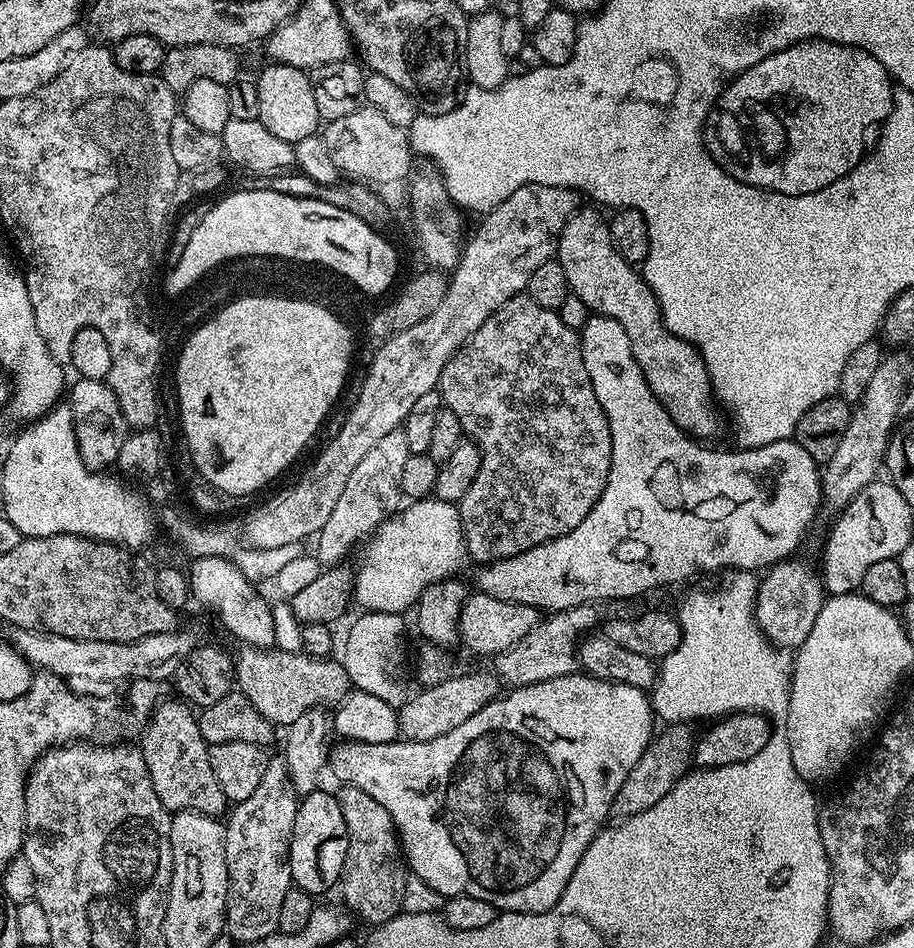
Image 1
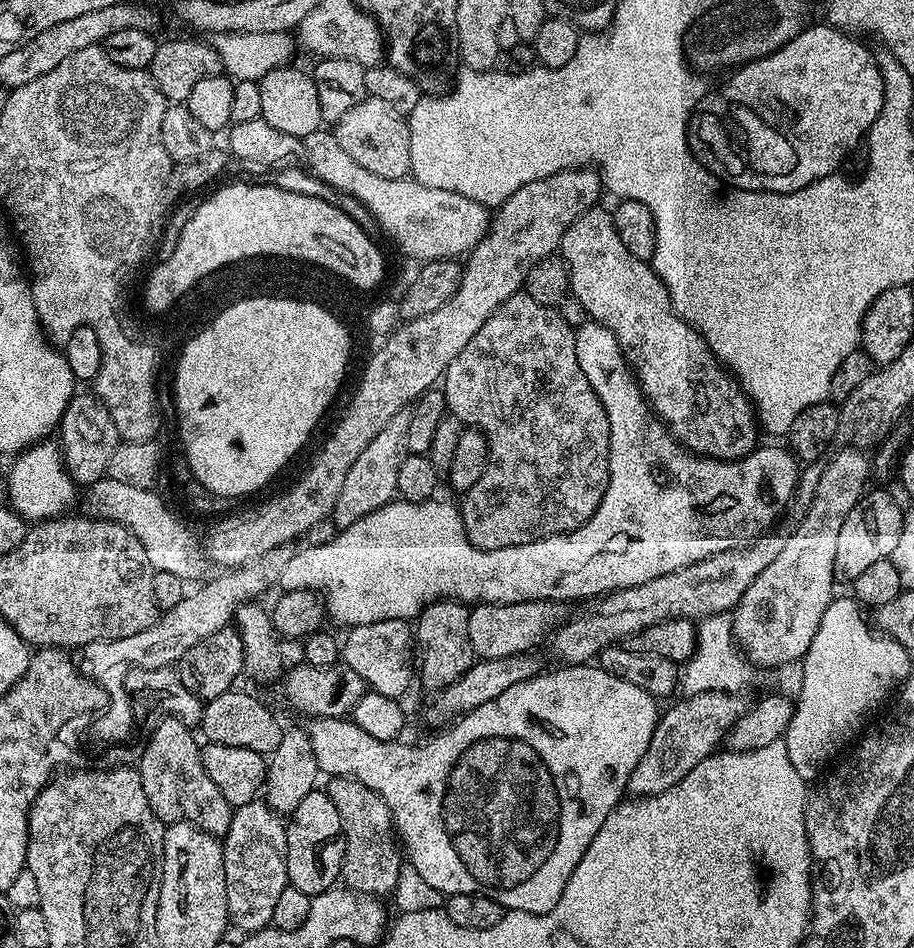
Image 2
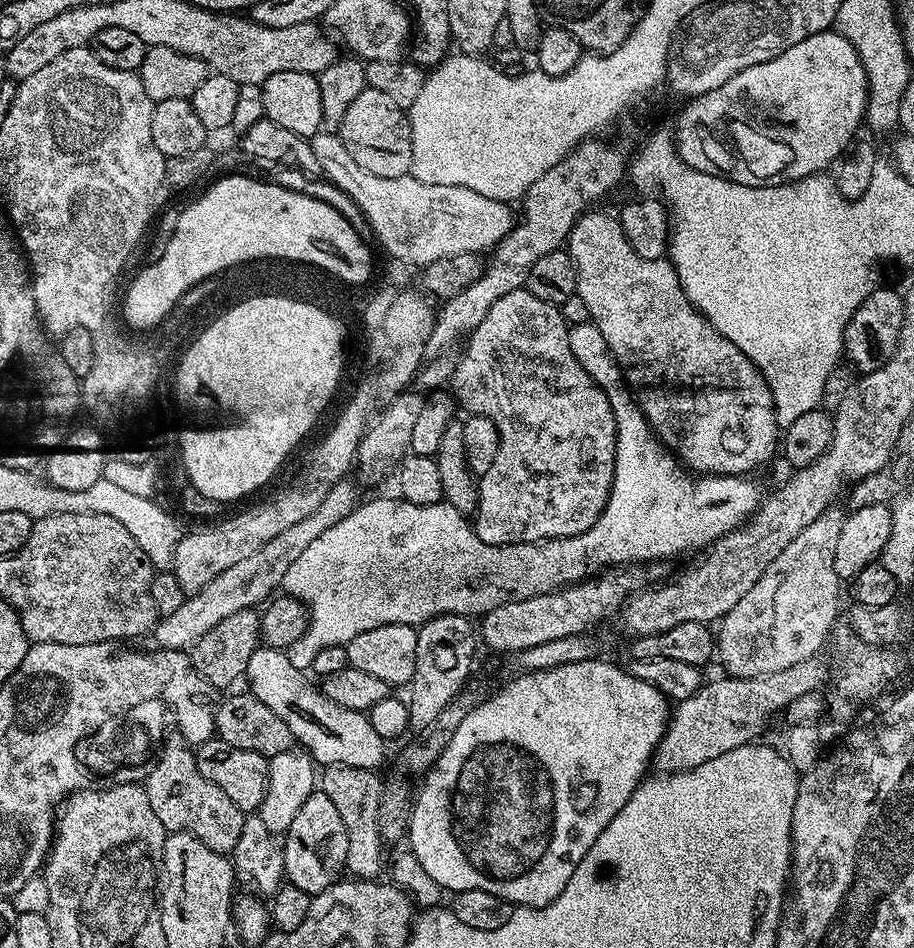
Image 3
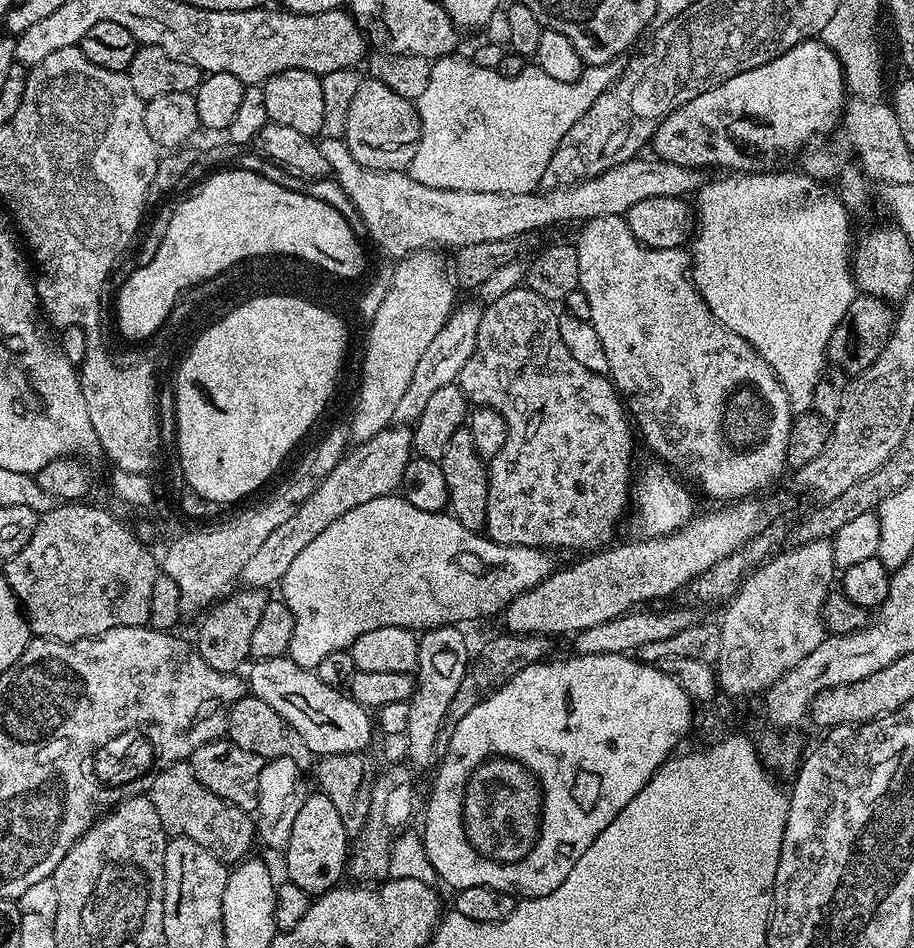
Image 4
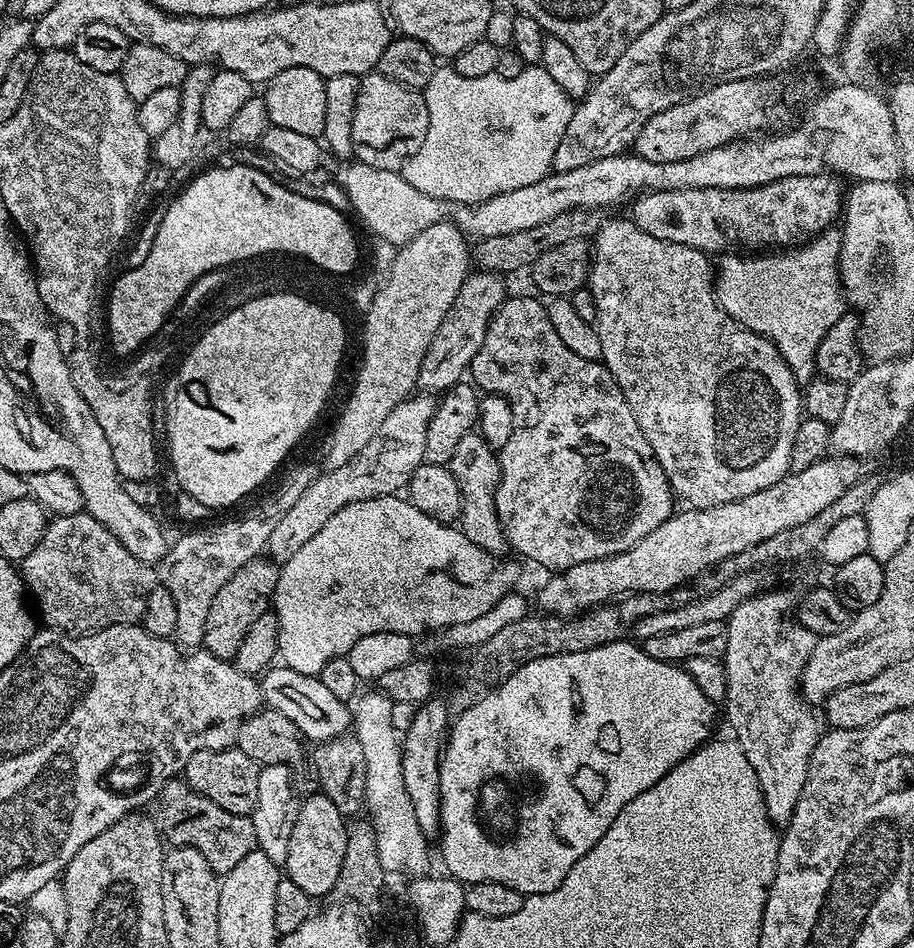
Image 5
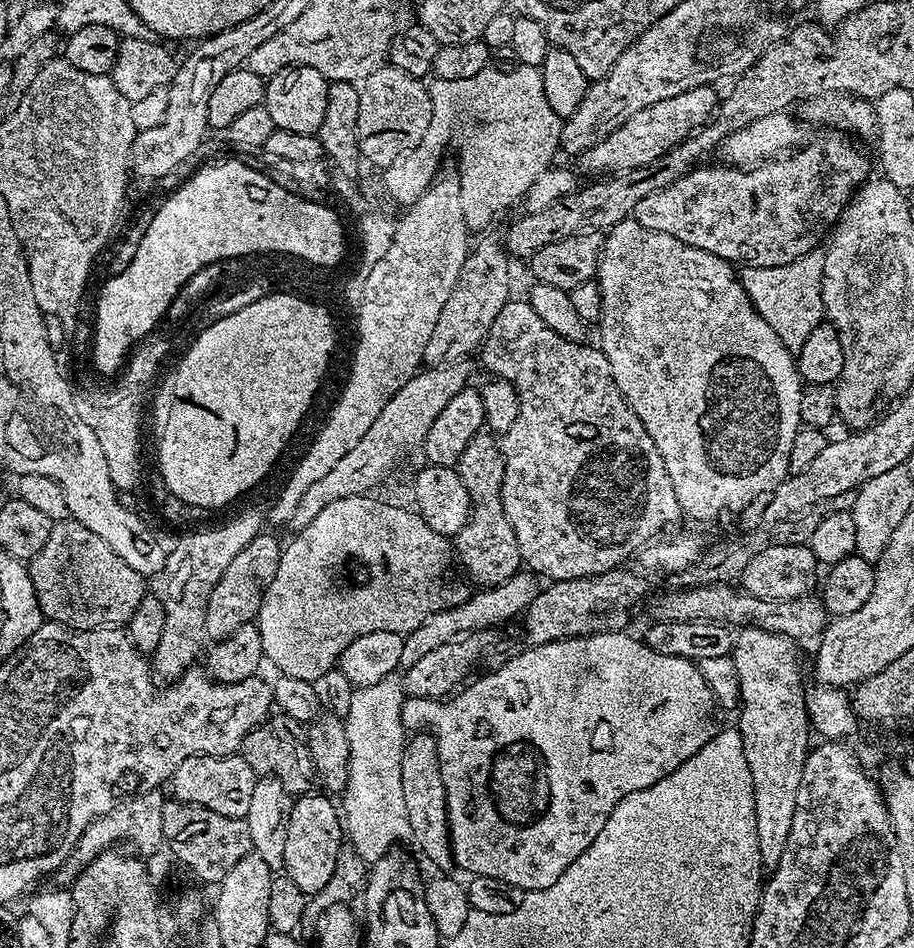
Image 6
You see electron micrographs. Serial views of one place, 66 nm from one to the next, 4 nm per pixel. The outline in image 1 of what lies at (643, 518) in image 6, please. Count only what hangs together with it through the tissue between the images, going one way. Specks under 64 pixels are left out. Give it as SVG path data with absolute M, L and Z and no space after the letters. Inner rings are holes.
M526 294L506 302L490 318L486 318L486 322L482 322L482 326L478 326L478 330L453 354L452 360L446 362L440 375L438 391L443 407L458 414L458 422L462 422L465 437L480 447L478 478L474 478L470 490L466 490L464 497L458 501L458 515L464 531L464 547L467 555L477 560L477 565L492 564L495 560L517 556L536 544L545 544L554 538L570 534L570 530L582 526L582 518L586 518L586 514L594 510L608 481L612 461L612 439L610 422L602 406L598 406L598 398L594 398L594 386L590 382L590 374L586 374L586 362L582 362L579 331L566 326L557 309L538 306L538 302L534 302Z

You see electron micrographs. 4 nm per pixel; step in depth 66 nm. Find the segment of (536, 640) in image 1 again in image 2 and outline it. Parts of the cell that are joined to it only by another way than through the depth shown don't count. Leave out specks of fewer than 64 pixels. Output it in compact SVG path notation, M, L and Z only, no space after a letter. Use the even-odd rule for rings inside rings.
M768 536L749 548L737 546L714 554L697 564L686 566L682 570L674 570L664 574L662 578L652 578L650 582L642 582L642 586L618 588L607 596L599 597L585 612L576 617L565 619L551 633L552 652L561 665L587 664L599 657L603 648L612 644L620 644L638 635L642 630L667 620L690 620L699 622L706 616L723 616L731 613L740 603L742 594L750 590L750 582L778 558L784 545L784 536Z

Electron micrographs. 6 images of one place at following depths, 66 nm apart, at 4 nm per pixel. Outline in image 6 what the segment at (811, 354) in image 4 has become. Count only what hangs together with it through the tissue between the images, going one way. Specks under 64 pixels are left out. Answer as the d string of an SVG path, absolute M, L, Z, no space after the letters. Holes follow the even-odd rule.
M809 254L777 268L745 267L742 272L742 283L753 308L790 350L798 350L825 319L820 285L823 278L824 258L820 254Z

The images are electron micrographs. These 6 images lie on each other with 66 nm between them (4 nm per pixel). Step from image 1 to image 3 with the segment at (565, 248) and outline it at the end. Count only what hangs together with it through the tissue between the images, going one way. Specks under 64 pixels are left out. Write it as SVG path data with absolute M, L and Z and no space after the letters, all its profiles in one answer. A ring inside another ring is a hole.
M589 210L579 216L566 241L568 257L572 259L576 267L576 295L582 298L582 302L586 302L586 310L590 310L592 315L590 322L594 326L598 326L600 336L606 338L608 348L612 351L612 357L619 362L623 369L627 387L644 412L648 425L663 442L664 447L680 461L685 469L691 470L693 473L710 476L747 476L755 473L755 468L762 467L775 452L776 455L778 452L776 411L768 384L764 381L764 375L756 369L754 362L750 362L750 358L746 358L746 354L742 354L742 350L738 350L738 346L734 346L734 342L722 338L722 334L718 334L718 330L714 330L714 326L710 326L708 319L688 301L686 294L680 288L680 279L674 270L671 259L651 260L634 254L634 246L630 246L630 242L626 242L626 234L622 234L619 219L612 217L611 220L606 213L596 211Z

